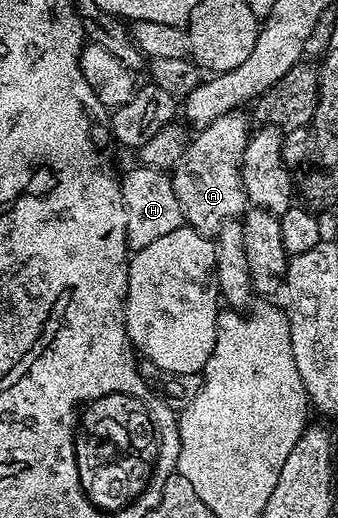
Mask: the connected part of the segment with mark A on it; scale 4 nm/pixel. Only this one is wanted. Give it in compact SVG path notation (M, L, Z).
M234 111L216 118L200 128L188 140L187 149L173 167L171 186L181 203L183 220L198 233L215 235L227 220L238 218L248 208L247 193L243 190L241 167L249 140L247 121L242 112Z

